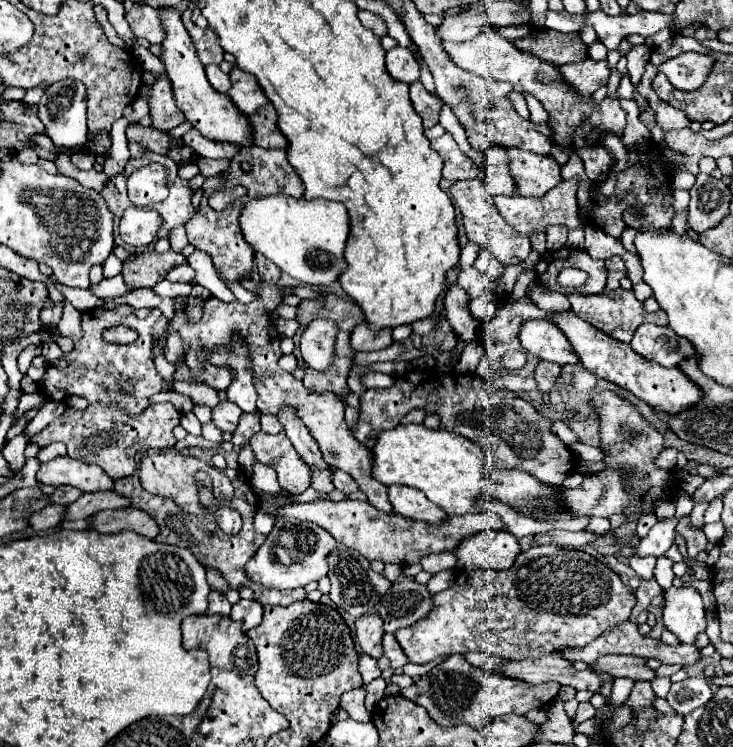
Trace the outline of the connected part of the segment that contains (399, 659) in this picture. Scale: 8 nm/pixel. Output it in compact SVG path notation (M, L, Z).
M384 633L382 645L384 645L384 655L390 659L390 663L392 663L394 669L400 669L408 661L408 657L400 649L400 645L398 645L398 641L396 641L396 637L392 633Z

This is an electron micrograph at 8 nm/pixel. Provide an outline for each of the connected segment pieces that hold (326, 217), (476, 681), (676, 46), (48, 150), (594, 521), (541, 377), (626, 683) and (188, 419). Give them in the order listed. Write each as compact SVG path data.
M270 195L250 201L240 215L240 229L254 251L276 263L284 273L310 287L336 283L346 271L344 247L350 235L348 209L338 201L292 199Z
M450 655L440 665L436 665L430 673L422 675L418 683L402 689L400 695L412 699L422 705L438 725L456 725L468 723L472 727L484 727L494 717L500 715L526 715L530 709L546 707L560 693L560 685L556 681L544 681L540 685L532 685L522 679L512 679L502 673L484 673L484 669L474 667L466 661L464 655Z
M676 33L676 35L672 35L668 41L664 41L662 45L658 45L658 47L654 47L654 49L652 49L650 63L652 63L652 65L660 65L660 63L664 63L664 61L668 61L668 59L672 59L672 57L680 55L682 51L708 53L710 49L708 49L708 47L704 47L704 45L700 45L694 37L684 37L684 35Z
M37 135L34 137L32 147L36 151L39 158L55 161L58 155L51 139L46 135Z
M590 517L590 523L582 531L592 533L596 539L600 539L610 531L610 521L604 519L604 517Z
M540 361L538 363L536 373L534 373L534 379L538 381L540 393L550 393L552 391L552 381L558 377L560 369L562 367L556 365L556 363L546 363L546 361Z
M615 678L609 704L615 708L620 707L628 698L628 695L630 695L634 683L634 681L628 678Z
M192 411L182 413L180 425L182 425L188 433L192 433L192 435L196 435L196 437L202 437L202 423L196 419L196 415L194 415Z

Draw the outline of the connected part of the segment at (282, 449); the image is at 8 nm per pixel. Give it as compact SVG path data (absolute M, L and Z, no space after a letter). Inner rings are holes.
M258 431L250 437L250 445L256 459L278 473L278 483L284 485L288 493L304 493L312 485L312 469L304 463L300 453L296 453L288 437L284 437L284 431L276 435Z

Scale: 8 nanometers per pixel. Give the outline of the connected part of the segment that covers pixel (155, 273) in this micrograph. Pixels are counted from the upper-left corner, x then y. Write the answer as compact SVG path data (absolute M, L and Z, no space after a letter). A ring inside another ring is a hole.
M146 251L136 255L136 259L126 261L122 267L122 275L128 283L128 287L136 289L136 287L154 287L156 283L160 283L166 273L178 265L188 263L186 255L176 253L176 251L166 251L166 253L154 253L154 251Z

